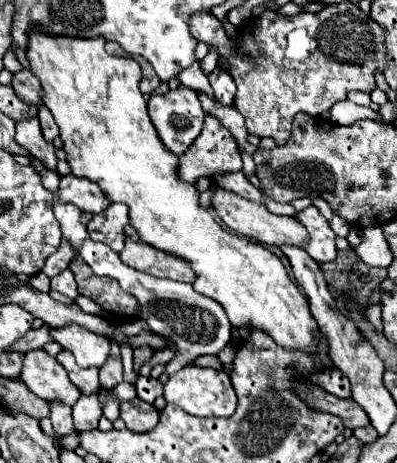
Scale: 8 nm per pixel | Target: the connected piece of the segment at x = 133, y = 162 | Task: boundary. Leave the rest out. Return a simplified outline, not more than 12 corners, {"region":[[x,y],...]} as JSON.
{"region":[[34,24],[70,174],[188,260],[232,326],[316,358],[306,296],[198,206],[106,40]]}

